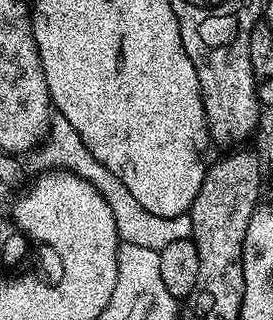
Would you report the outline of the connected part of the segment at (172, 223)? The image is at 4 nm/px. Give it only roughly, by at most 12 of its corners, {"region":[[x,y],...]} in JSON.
{"region":[[51,114],[51,168],[108,201],[121,242],[161,249],[191,238],[189,214],[156,217]]}

